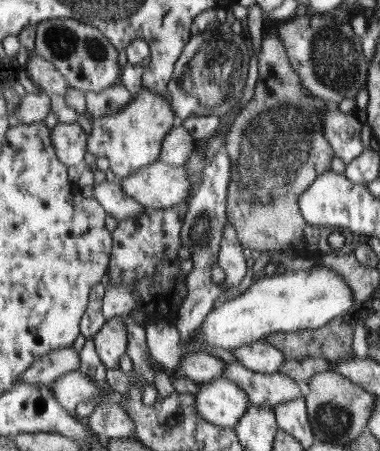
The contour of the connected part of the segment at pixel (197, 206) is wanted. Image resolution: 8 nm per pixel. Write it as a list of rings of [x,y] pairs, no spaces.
[[[223,149],[208,163],[202,183],[196,188],[194,196],[191,197],[187,216],[184,217],[182,247],[190,251],[193,269],[187,274],[185,281],[188,291],[187,301],[184,302],[183,308],[179,311],[179,317],[175,321],[183,343],[189,341],[199,331],[201,323],[211,312],[215,300],[224,294],[221,287],[213,283],[212,268],[215,263],[218,263],[222,232],[224,224],[227,223],[226,206],[230,181],[231,159],[227,150]]]

